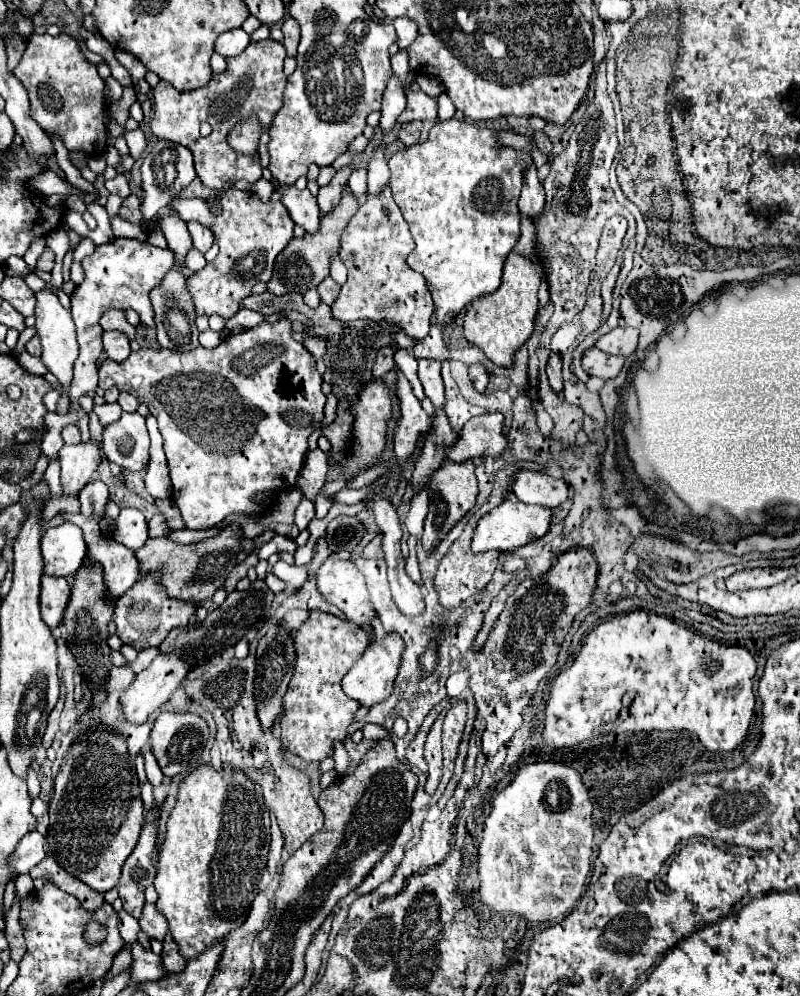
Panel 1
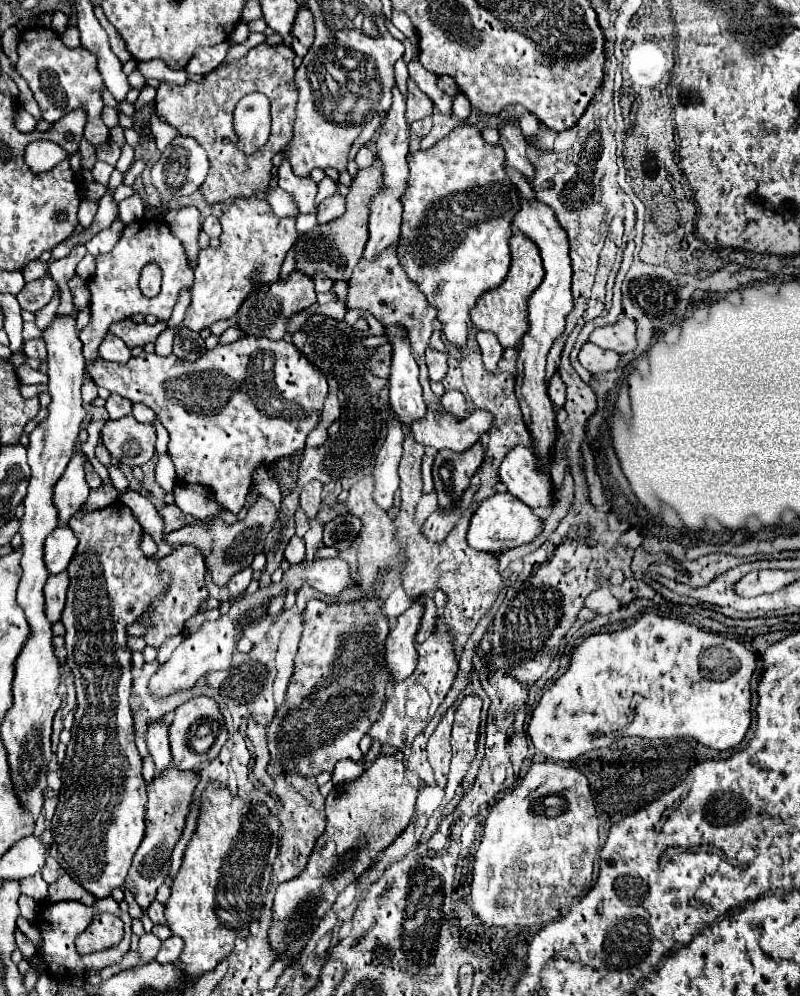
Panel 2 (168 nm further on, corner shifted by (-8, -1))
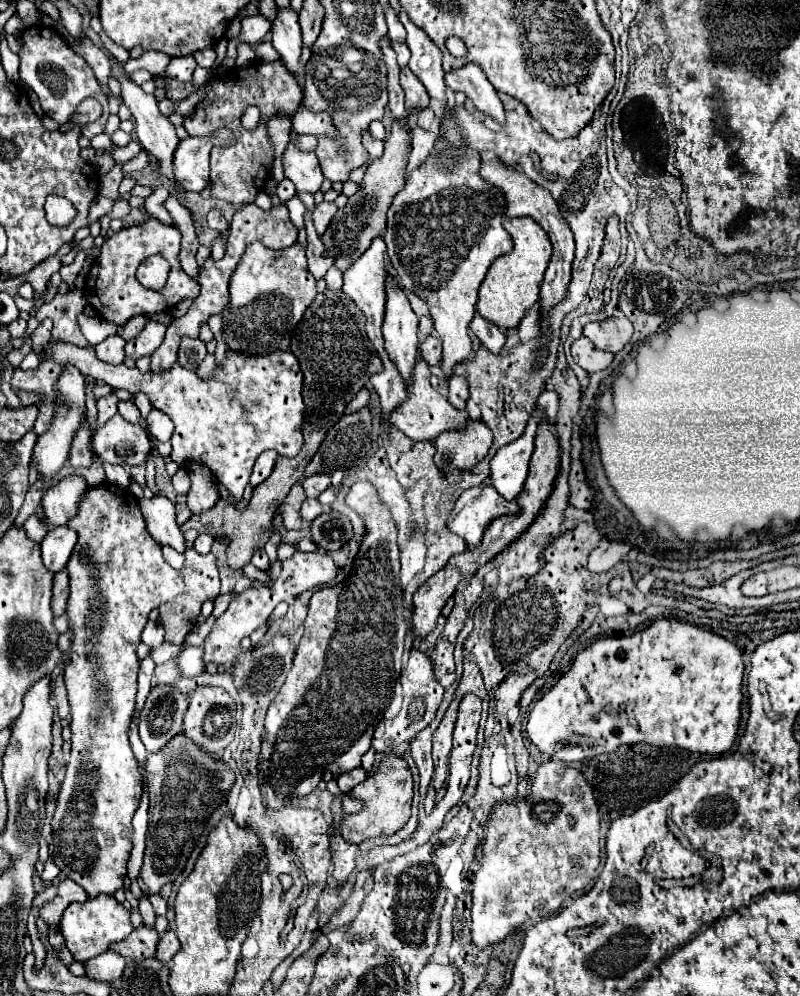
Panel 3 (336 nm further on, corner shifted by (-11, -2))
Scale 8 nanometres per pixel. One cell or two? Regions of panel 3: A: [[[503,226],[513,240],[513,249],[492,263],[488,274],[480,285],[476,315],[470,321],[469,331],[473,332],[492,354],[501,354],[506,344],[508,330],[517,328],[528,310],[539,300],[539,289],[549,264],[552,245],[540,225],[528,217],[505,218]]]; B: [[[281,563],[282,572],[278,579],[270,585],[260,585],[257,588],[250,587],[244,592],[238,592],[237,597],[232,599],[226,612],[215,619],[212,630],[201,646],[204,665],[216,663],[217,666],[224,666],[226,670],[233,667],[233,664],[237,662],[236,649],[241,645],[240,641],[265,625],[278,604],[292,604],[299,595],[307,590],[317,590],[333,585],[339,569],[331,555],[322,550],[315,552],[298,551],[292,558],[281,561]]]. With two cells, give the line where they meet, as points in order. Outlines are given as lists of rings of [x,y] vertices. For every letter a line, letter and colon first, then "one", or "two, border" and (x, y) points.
A: two, border (476, 313), (491, 321), (505, 334)
B: one

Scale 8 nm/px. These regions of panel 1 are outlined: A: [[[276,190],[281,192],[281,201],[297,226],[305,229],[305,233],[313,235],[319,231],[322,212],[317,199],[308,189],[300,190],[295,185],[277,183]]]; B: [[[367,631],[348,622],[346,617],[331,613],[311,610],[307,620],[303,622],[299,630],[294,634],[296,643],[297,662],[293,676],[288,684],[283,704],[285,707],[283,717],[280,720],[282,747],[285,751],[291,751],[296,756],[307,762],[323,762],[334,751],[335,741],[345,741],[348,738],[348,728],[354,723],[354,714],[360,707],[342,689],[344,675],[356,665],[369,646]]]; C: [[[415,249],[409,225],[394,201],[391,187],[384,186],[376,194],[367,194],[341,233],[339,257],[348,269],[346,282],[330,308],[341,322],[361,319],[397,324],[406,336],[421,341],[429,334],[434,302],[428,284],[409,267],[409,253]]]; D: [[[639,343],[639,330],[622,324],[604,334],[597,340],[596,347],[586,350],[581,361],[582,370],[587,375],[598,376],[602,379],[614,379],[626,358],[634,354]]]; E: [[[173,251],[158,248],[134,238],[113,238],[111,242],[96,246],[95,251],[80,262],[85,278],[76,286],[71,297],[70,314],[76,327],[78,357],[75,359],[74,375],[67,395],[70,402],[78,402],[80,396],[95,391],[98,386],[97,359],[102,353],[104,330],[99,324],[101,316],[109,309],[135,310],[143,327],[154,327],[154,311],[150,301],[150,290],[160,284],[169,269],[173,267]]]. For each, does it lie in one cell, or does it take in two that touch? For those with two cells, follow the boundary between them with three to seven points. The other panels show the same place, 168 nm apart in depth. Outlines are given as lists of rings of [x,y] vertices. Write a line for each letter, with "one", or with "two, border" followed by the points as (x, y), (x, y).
A: one
B: one
C: one
D: two, border (595, 347), (608, 354), (622, 355), (625, 359)
E: one

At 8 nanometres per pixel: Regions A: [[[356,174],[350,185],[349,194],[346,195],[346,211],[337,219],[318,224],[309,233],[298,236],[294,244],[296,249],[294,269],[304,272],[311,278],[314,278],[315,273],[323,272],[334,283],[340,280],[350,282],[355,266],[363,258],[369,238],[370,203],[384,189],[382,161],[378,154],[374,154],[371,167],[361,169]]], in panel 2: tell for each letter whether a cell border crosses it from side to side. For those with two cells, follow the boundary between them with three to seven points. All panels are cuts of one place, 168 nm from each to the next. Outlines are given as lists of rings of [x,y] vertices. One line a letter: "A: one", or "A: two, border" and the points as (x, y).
A: one

